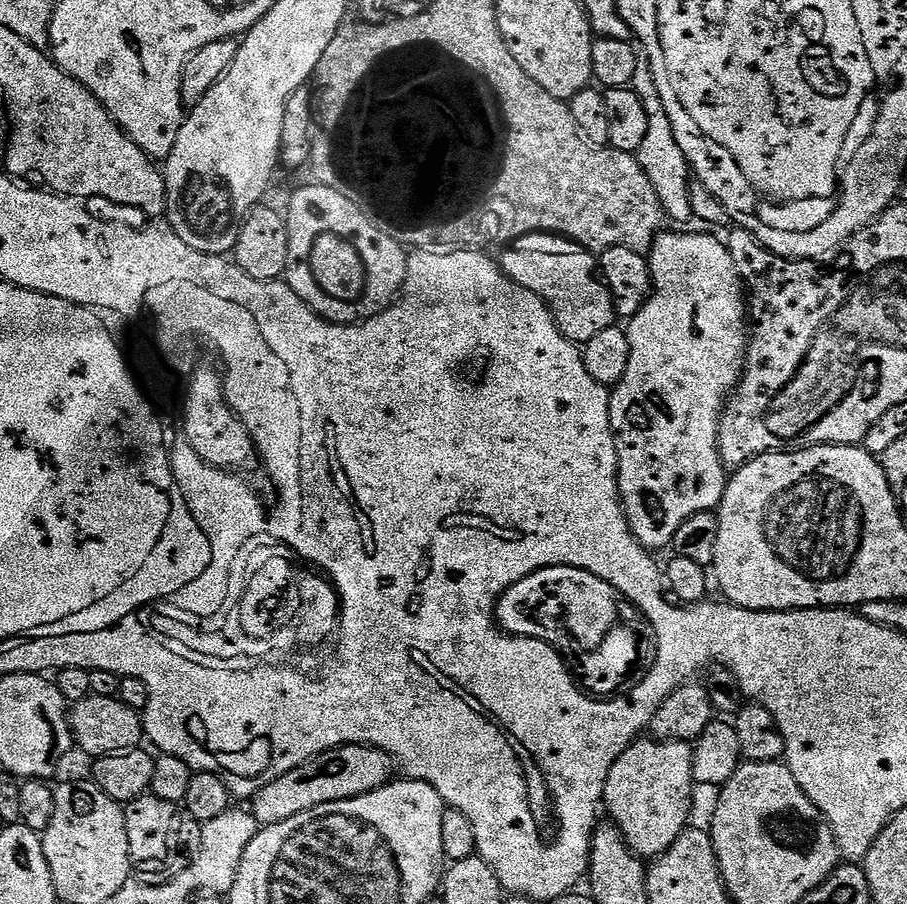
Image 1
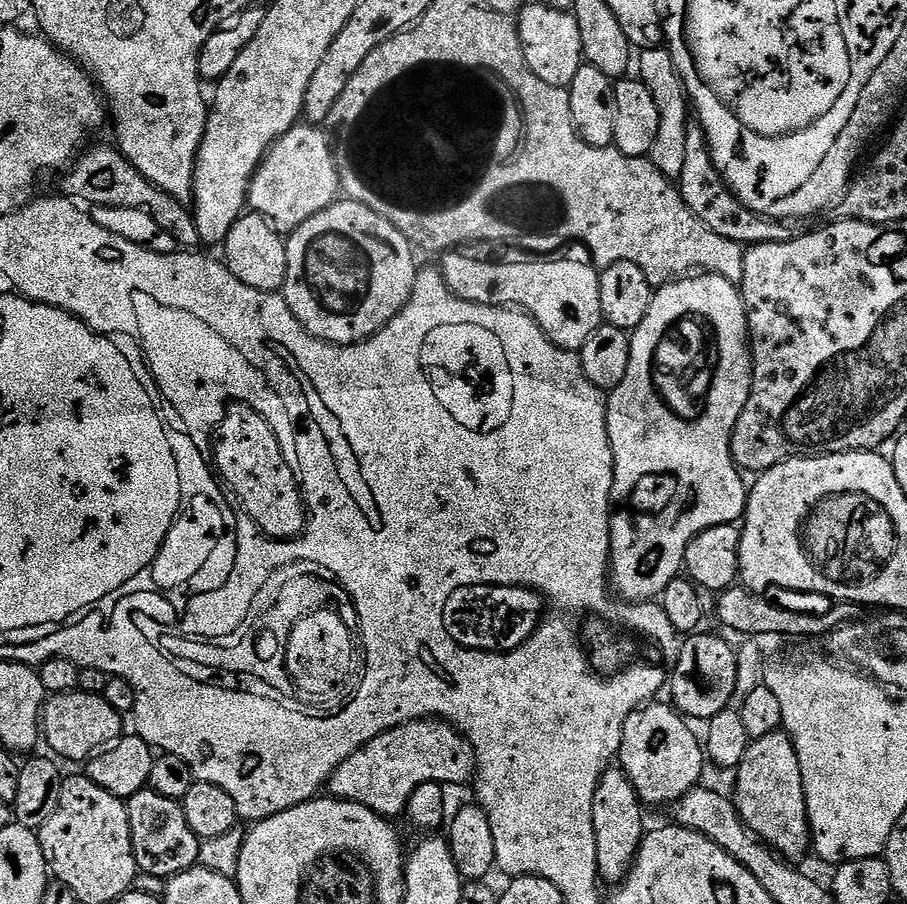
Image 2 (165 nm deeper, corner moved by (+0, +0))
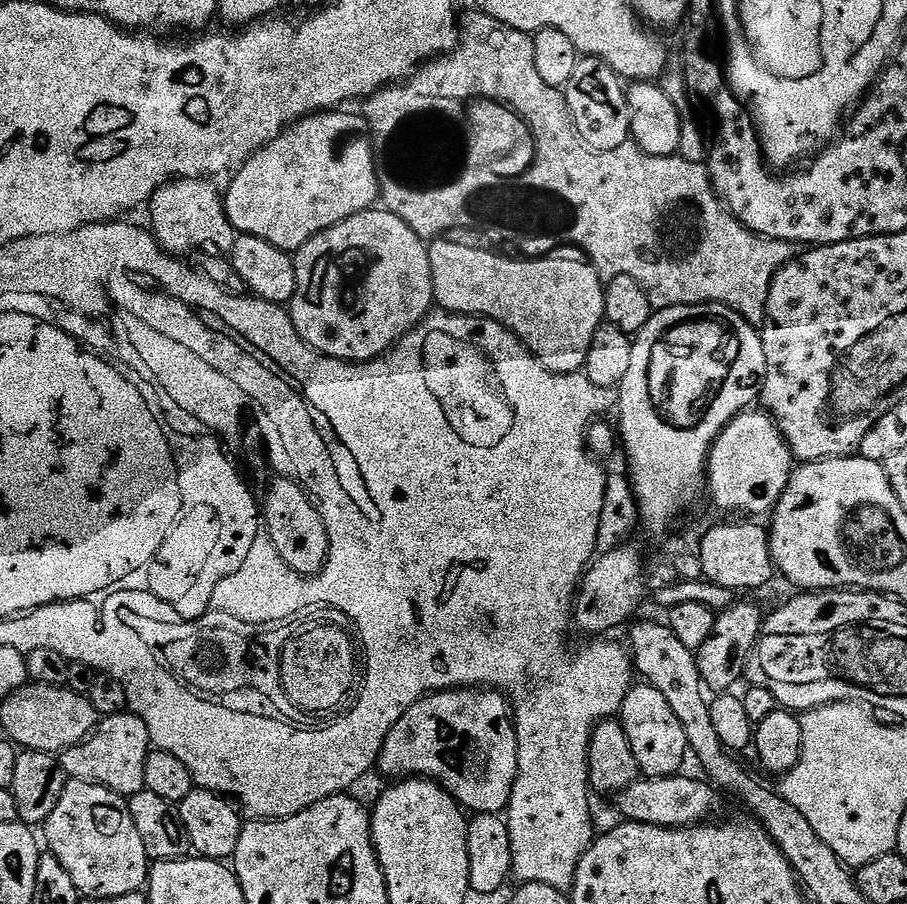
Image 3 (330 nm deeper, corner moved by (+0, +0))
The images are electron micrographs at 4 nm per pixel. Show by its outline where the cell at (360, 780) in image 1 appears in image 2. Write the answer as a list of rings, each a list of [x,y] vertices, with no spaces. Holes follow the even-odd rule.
[[[435,718],[412,720],[378,734],[369,744],[350,754],[328,779],[326,788],[335,799],[349,800],[377,812],[379,816],[403,817],[414,790],[423,784],[464,784],[476,775],[476,752],[464,735]]]

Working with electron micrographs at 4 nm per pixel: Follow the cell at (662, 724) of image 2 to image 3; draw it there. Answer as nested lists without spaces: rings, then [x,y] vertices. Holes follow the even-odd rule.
[[[646,682],[629,688],[618,719],[626,730],[626,738],[630,738],[630,750],[634,750],[634,758],[644,776],[674,776],[683,769],[680,767],[684,764],[684,755],[687,757],[690,752],[686,730],[682,730],[682,722],[678,722],[674,710],[670,710],[670,702],[658,690]]]

